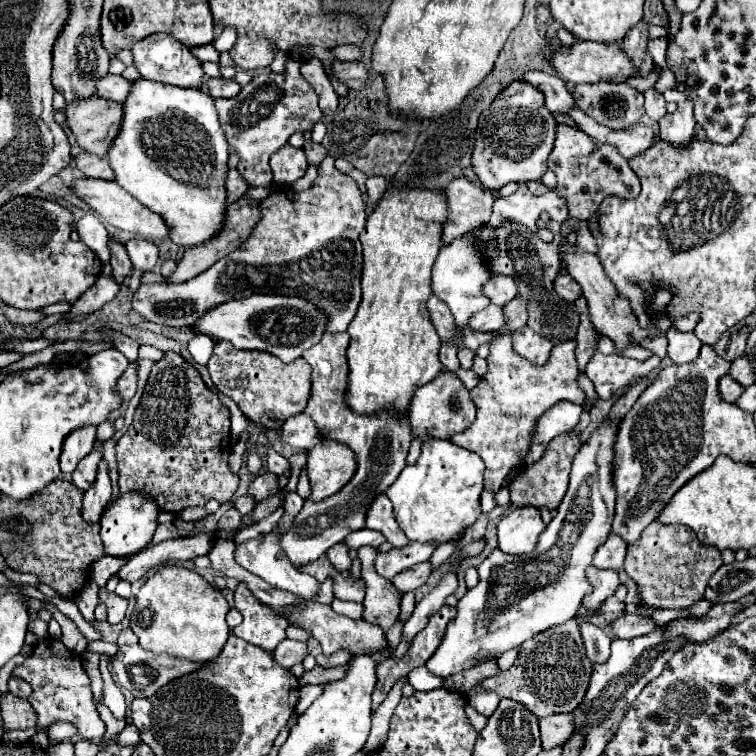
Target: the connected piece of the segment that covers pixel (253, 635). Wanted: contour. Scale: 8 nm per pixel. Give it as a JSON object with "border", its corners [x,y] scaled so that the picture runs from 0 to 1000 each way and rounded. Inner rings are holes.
{"border":[[[325,772],[312,775],[310,796],[312,807],[323,815],[323,820],[307,833],[307,839],[349,857],[352,862],[362,862],[362,857],[378,844],[376,833],[381,828],[381,820],[362,812],[360,804],[339,794],[339,788],[325,778]]]}

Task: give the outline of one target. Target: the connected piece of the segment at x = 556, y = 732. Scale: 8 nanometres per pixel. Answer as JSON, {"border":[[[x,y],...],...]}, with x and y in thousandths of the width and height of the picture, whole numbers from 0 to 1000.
{"border":[[[730,944],[717,950],[714,971],[720,992],[746,987],[746,981],[757,974],[757,944]]]}

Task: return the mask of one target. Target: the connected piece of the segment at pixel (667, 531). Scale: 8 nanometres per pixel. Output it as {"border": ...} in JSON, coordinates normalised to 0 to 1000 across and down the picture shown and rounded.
{"border":[[[862,690],[854,698],[852,709],[847,712],[847,720],[836,720],[836,725],[831,725],[828,743],[825,743],[831,762],[844,775],[847,799],[852,804],[862,804],[862,807],[910,807],[913,802],[918,802],[921,796],[926,796],[931,791],[937,767],[952,749],[955,749],[955,735],[952,735],[950,725],[937,725],[937,722],[926,720],[921,706],[905,693],[886,696],[886,693],[876,693],[876,690]]]}

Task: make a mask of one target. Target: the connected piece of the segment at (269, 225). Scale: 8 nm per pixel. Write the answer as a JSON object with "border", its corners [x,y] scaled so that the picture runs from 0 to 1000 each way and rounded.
{"border":[[[431,206],[421,220],[421,233],[415,243],[405,254],[389,254],[384,249],[373,249],[373,254],[362,251],[349,265],[344,265],[341,278],[347,288],[333,302],[331,312],[320,320],[317,328],[291,341],[283,352],[243,376],[185,376],[183,386],[177,389],[175,407],[204,429],[254,431],[272,413],[272,407],[280,407],[286,402],[315,397],[331,389],[373,389],[394,392],[413,399],[415,405],[421,405],[421,410],[431,415],[434,439],[455,439],[466,426],[479,394],[479,323],[474,312],[481,304],[484,275],[474,243],[463,233],[447,228],[442,222],[442,209]]]}

